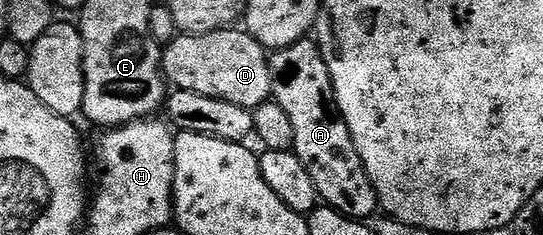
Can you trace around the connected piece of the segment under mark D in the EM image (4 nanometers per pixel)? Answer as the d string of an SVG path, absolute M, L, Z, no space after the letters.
M245 29L213 31L207 35L178 34L172 42L165 44L162 73L171 88L232 101L232 105L251 109L271 102L274 94L270 55Z

